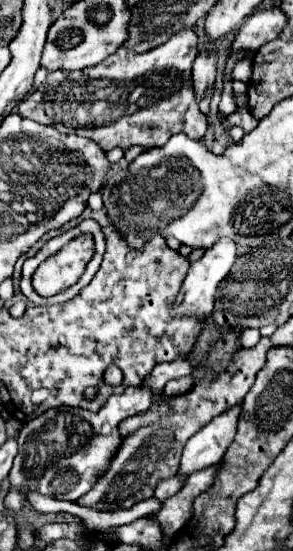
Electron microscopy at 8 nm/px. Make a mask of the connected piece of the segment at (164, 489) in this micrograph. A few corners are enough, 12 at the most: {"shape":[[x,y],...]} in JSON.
{"shape":[[182,476],[162,480],[156,486],[154,498],[166,500],[184,484]]}

